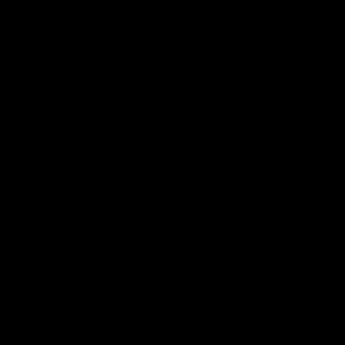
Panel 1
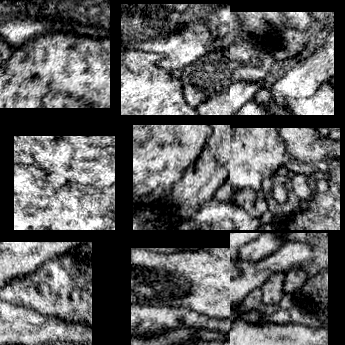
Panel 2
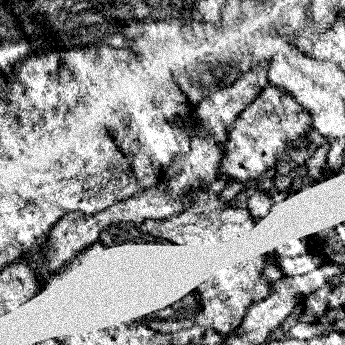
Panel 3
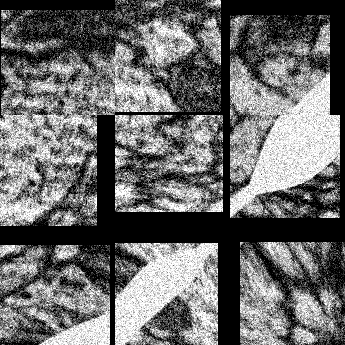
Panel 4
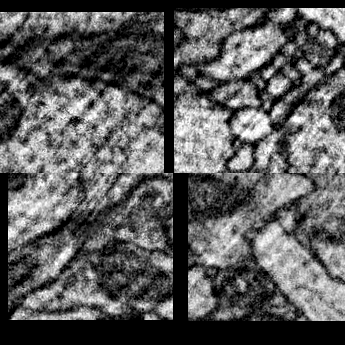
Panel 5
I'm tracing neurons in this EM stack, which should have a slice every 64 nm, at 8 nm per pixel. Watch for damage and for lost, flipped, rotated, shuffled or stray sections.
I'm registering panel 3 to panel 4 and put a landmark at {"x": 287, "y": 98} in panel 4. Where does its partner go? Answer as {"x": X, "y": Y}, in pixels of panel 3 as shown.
{"x": 306, "y": 47}

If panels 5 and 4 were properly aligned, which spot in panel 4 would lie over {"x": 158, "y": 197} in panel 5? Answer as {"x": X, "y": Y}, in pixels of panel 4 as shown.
{"x": 124, "y": 161}

